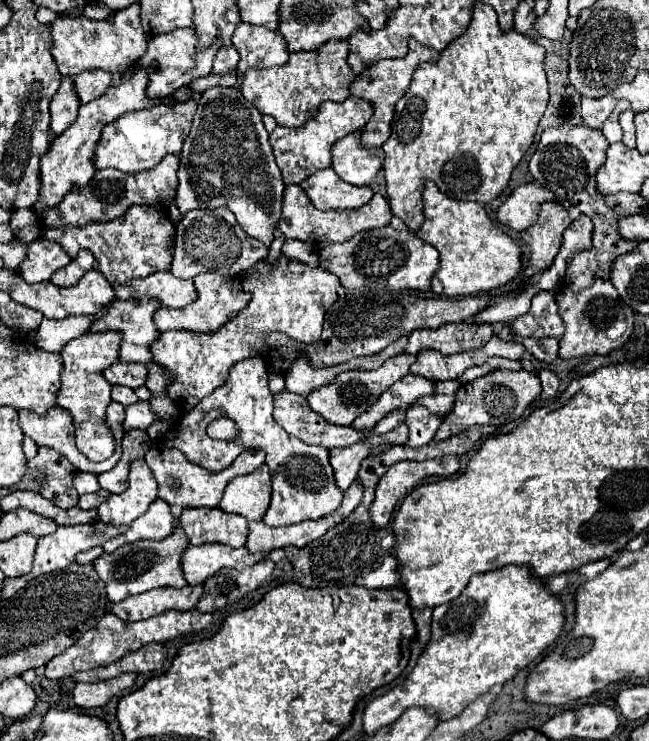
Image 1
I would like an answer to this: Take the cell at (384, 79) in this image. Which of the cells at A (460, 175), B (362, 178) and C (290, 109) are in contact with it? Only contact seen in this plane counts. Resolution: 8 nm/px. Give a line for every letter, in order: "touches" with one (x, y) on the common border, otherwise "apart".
A: touches (405, 93)
B: touches (364, 146)
C: touches (350, 84)

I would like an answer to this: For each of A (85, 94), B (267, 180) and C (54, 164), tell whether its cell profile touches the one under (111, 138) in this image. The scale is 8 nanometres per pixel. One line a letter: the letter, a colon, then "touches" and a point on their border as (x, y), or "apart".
A: apart
B: touches (190, 128)
C: touches (110, 122)

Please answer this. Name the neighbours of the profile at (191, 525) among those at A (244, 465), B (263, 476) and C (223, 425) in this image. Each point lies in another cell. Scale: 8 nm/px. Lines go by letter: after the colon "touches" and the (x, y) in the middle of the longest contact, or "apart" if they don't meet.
A: touches (195, 506)
B: touches (233, 512)
C: apart

